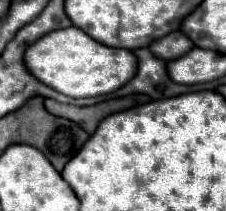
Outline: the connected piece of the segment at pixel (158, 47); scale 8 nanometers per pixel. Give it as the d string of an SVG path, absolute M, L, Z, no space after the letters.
M173 31L173 33L165 35L165 39L157 39L149 45L153 55L157 55L163 61L173 61L173 59L185 55L191 47L193 47L191 39L187 35L183 35L181 31Z

